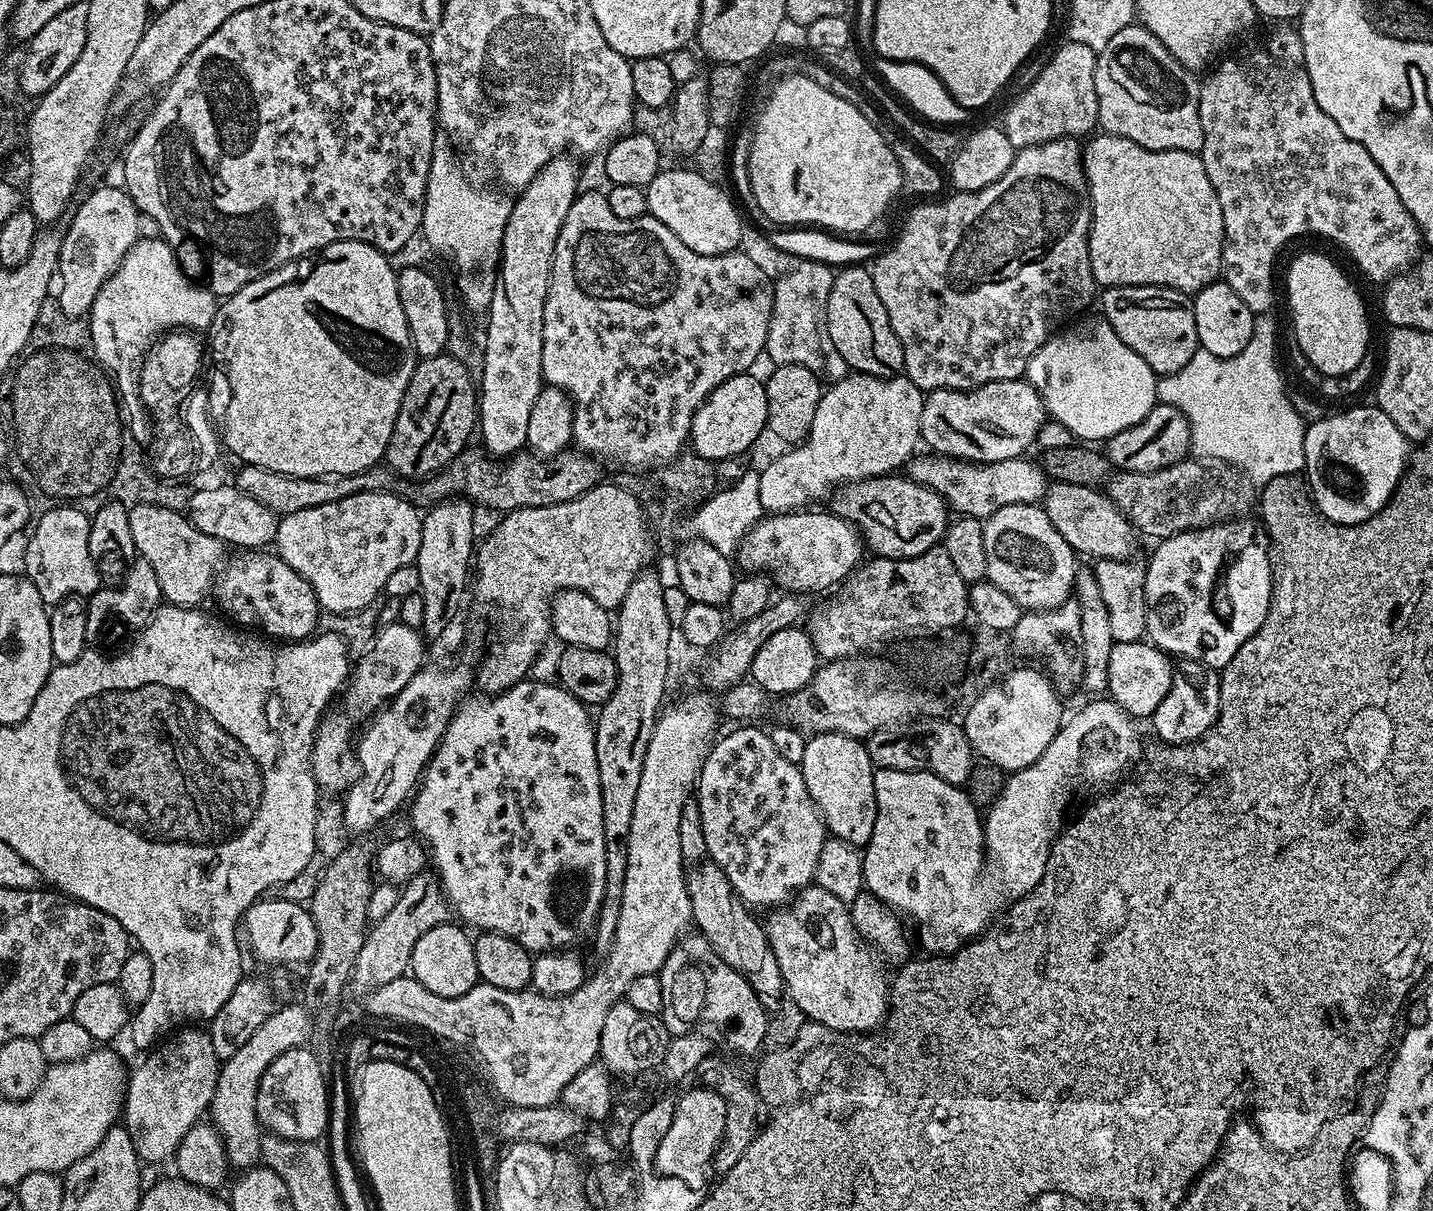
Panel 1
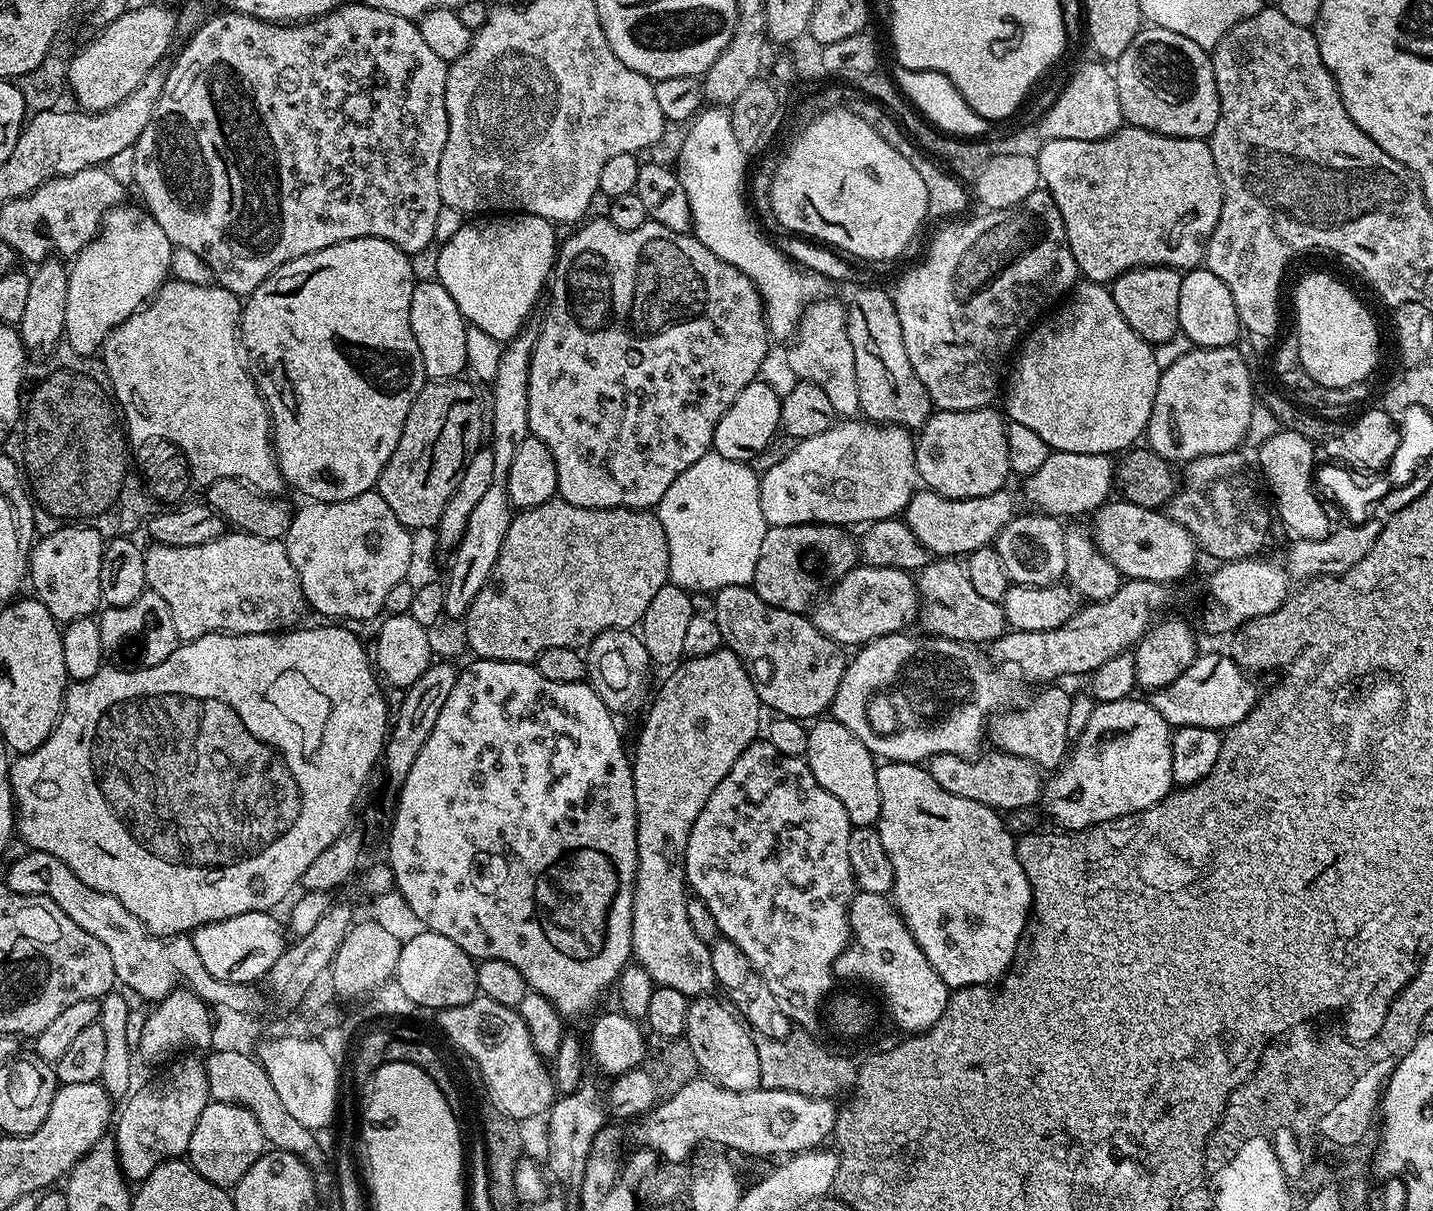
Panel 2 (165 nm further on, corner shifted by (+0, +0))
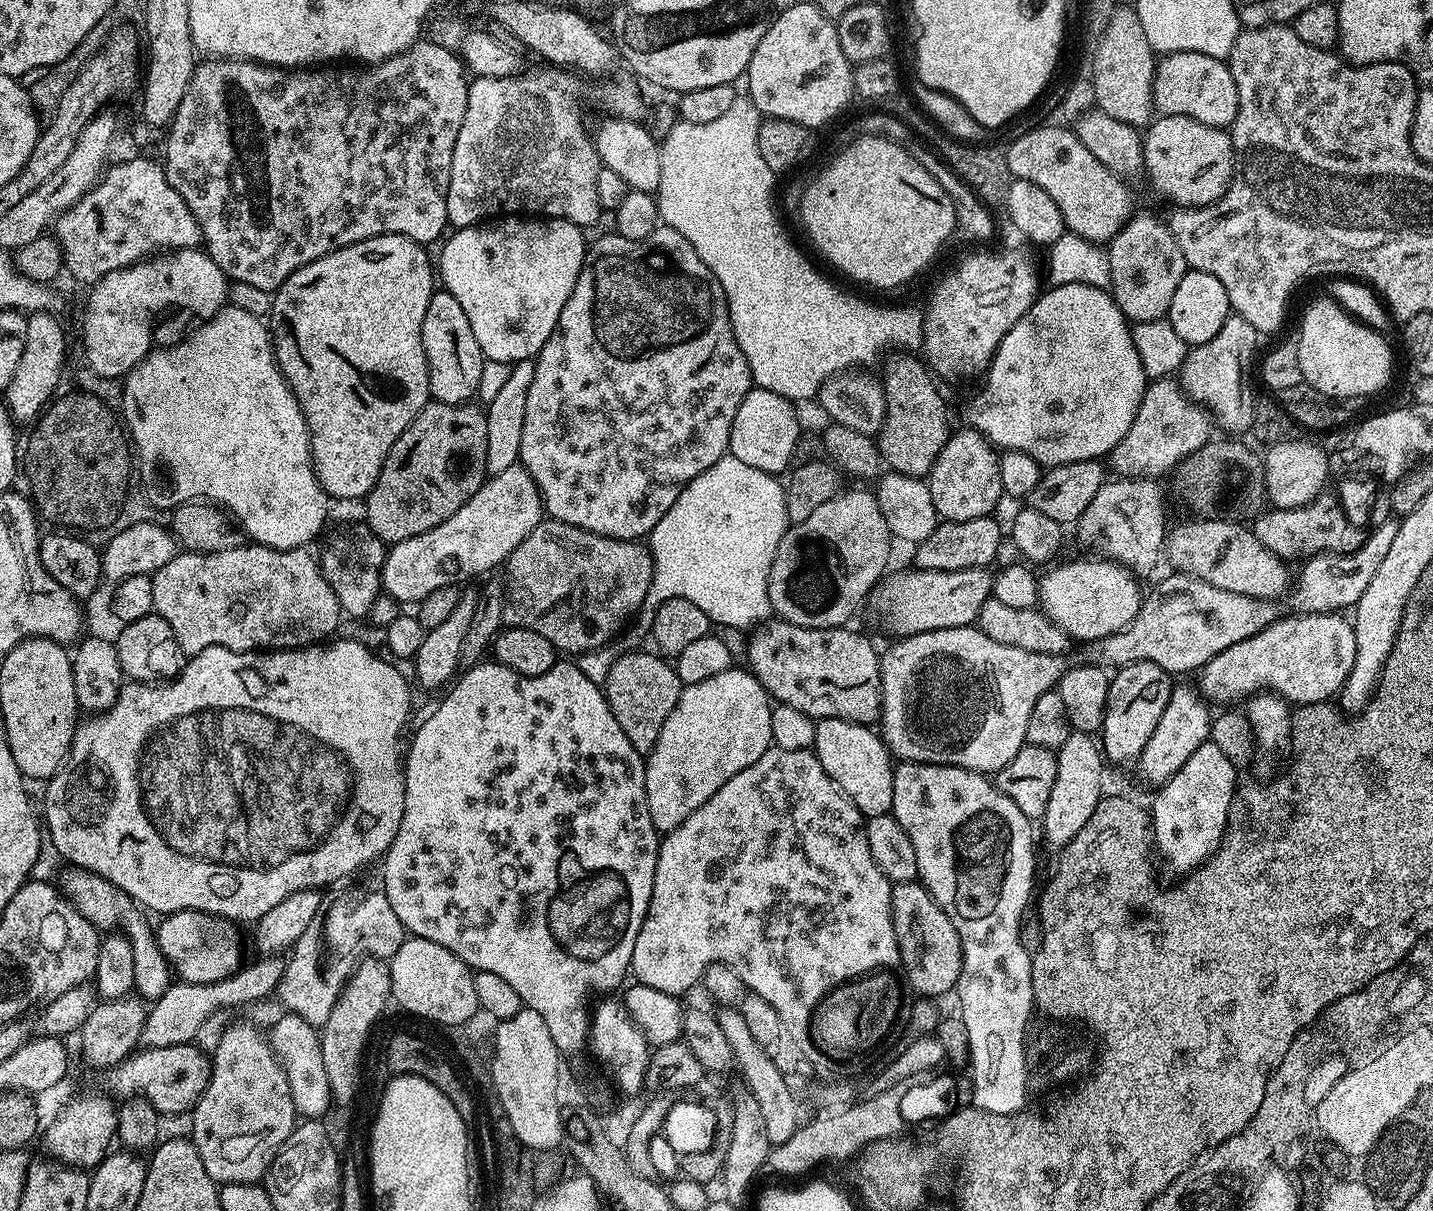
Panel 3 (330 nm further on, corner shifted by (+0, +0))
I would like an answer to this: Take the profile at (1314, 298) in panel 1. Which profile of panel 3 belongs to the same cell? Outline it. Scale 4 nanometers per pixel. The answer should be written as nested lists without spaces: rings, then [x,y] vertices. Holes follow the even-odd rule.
[[[1323,298],[1316,300],[1304,312],[1298,330],[1299,365],[1302,368],[1303,383],[1309,384],[1327,396],[1334,398],[1367,398],[1388,384],[1392,376],[1392,348],[1384,341],[1381,333],[1353,317],[1336,300]]]

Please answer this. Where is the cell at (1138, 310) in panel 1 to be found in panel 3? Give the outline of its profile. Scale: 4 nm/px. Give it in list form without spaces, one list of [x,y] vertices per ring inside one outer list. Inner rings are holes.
[[[1133,215],[1131,220],[1120,227],[1120,233],[1110,241],[1106,251],[1110,262],[1110,291],[1122,314],[1136,324],[1165,319],[1170,310],[1170,302],[1174,302],[1174,290],[1178,290],[1178,282],[1182,282],[1184,275],[1190,271],[1182,249],[1178,247],[1167,223],[1156,216]]]

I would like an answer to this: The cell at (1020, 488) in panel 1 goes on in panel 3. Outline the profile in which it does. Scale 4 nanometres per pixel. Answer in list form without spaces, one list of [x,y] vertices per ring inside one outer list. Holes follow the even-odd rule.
[[[1156,378],[1144,391],[1138,414],[1134,414],[1134,422],[1130,422],[1130,430],[1126,430],[1126,438],[1114,446],[1106,460],[1110,468],[1112,463],[1117,477],[1160,478],[1163,472],[1164,475],[1171,473],[1176,465],[1208,443],[1213,435],[1212,428],[1214,421],[1208,409],[1190,400],[1175,379]]]

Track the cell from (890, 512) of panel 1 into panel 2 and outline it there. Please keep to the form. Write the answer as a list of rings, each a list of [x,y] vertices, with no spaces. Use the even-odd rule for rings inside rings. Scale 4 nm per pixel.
[[[1007,487],[982,498],[955,500],[931,490],[917,490],[904,507],[902,519],[914,530],[914,538],[936,558],[964,558],[969,552],[989,547],[997,534],[1017,515],[1016,496]]]

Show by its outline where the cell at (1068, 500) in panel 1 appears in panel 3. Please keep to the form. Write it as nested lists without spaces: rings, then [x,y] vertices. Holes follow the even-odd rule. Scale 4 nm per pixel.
[[[1192,518],[1189,524],[1180,524],[1173,532],[1171,529],[1167,533],[1166,556],[1167,559],[1172,559],[1176,572],[1202,578],[1210,582],[1210,586],[1218,586],[1218,590],[1230,590],[1234,594],[1246,594],[1259,600],[1276,600],[1280,595],[1283,597],[1290,588],[1289,565],[1270,550],[1266,550],[1266,546],[1262,546],[1262,542],[1258,542],[1258,538],[1252,533],[1251,527],[1240,522]]]

